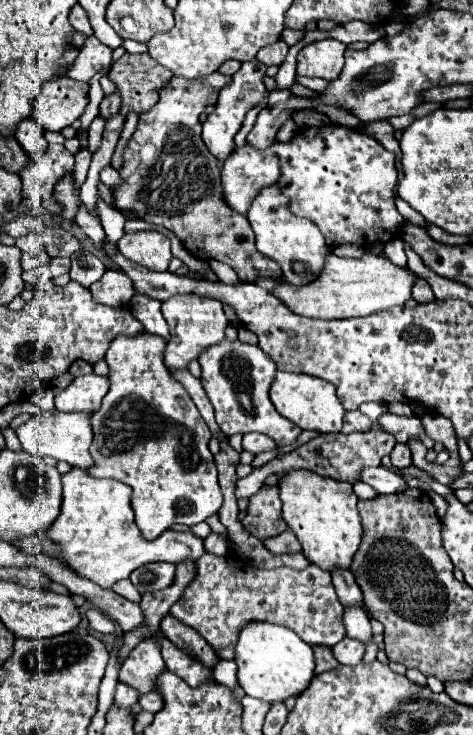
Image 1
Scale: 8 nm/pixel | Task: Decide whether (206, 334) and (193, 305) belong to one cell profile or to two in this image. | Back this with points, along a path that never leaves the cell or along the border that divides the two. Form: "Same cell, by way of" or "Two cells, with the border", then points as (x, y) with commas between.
Same cell, by way of (206, 333)

